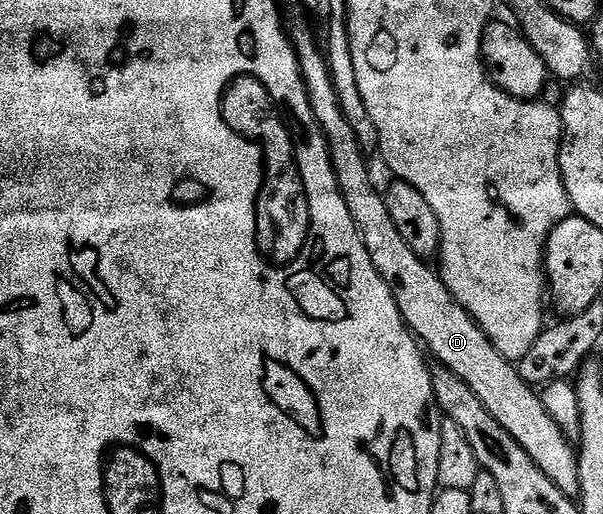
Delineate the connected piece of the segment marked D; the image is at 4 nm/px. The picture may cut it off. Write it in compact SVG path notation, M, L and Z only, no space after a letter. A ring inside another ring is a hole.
M302 17L296 18L291 25L289 22L288 36L300 63L312 115L316 115L316 123L320 123L322 134L326 137L336 183L344 195L344 203L348 203L348 215L352 215L356 223L360 239L368 251L368 259L372 259L372 267L376 267L392 291L407 329L420 339L429 356L433 360L435 357L441 368L451 369L460 375L464 383L468 383L468 387L472 387L472 391L476 391L480 403L488 407L488 415L492 415L492 419L496 419L496 423L500 423L500 427L504 427L504 431L508 431L508 435L512 435L512 439L516 439L516 443L528 451L528 459L532 459L532 463L536 463L536 467L540 467L540 471L544 471L544 475L548 475L548 479L552 479L552 483L556 483L564 495L577 498L580 494L580 475L578 455L571 438L566 437L556 419L548 415L548 407L544 407L539 390L520 376L517 364L500 355L468 310L456 303L443 283L439 270L418 257L416 251L404 243L400 230L396 228L396 219L392 219L392 214L388 212L383 190L374 186L370 161L362 152L356 132L352 131L351 124L341 111L327 54L321 44L318 46L309 23Z

